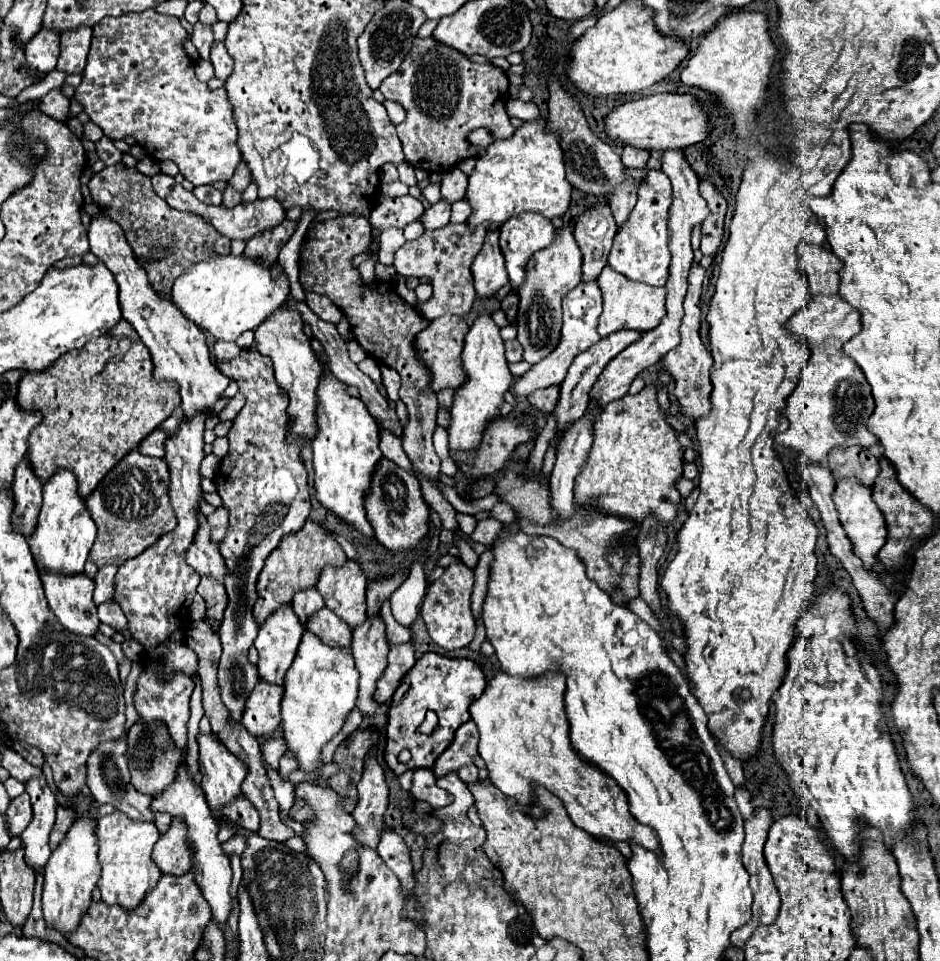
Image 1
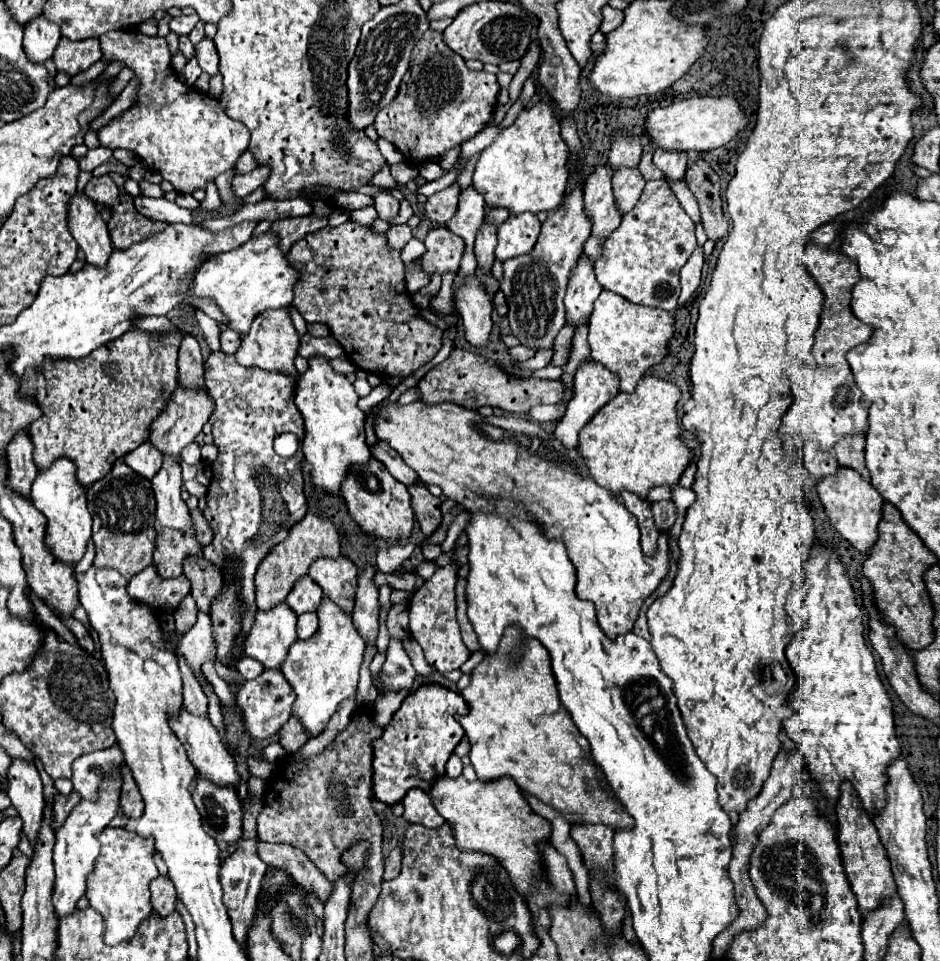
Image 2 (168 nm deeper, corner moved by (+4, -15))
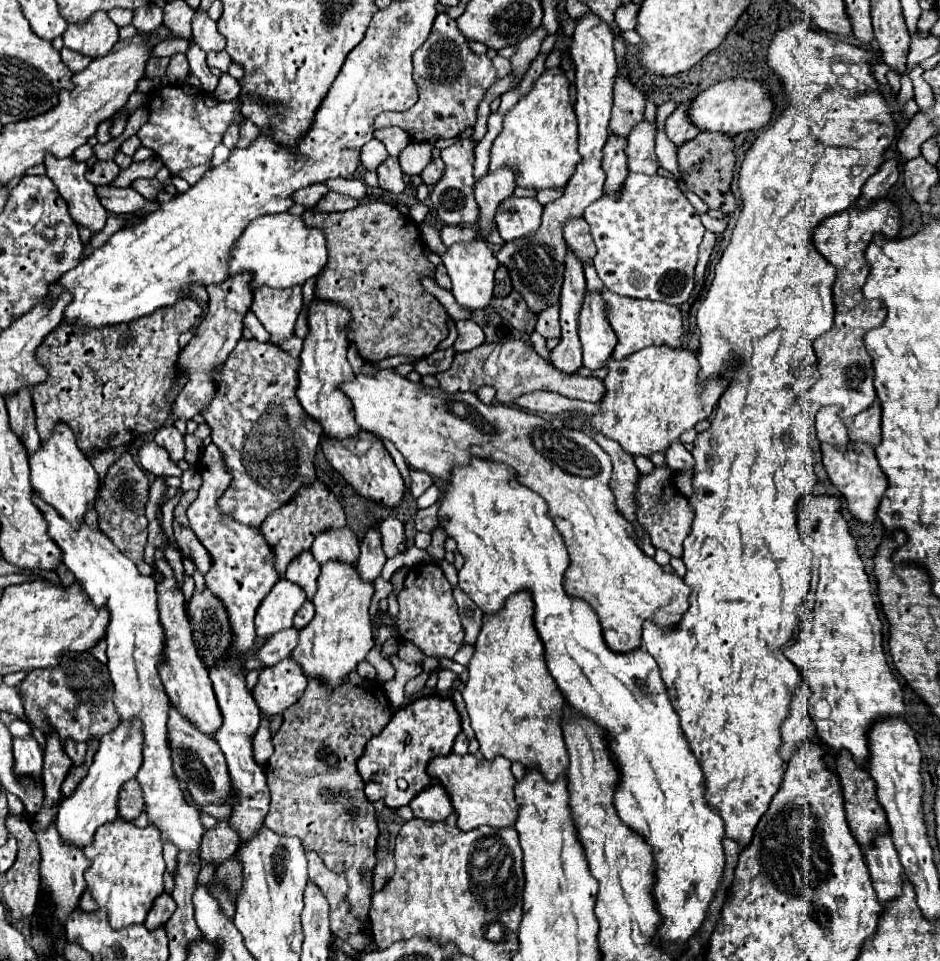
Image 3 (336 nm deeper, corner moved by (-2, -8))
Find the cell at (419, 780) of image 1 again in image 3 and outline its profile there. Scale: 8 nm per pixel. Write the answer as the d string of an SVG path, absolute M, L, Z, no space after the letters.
M432 785L422 793L418 793L410 801L410 807L414 811L414 817L428 819L428 821L442 821L452 813L450 797L440 785Z

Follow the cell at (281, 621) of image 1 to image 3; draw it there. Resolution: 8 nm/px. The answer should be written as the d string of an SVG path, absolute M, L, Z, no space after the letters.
M280 579L266 599L260 603L256 613L256 635L270 637L278 631L290 629L296 611L306 601L306 593L288 579Z

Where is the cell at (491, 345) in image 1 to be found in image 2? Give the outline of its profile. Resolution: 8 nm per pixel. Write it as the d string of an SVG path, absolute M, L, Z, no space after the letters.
M470 278L458 290L456 310L462 318L466 340L476 348L488 346L492 332L492 304L476 278Z

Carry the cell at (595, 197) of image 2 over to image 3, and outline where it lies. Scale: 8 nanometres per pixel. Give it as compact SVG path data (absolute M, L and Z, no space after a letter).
M610 135L604 145L604 159L602 159L602 169L606 171L604 191L612 197L620 191L628 173L628 161L624 149L626 149L626 137L618 135Z

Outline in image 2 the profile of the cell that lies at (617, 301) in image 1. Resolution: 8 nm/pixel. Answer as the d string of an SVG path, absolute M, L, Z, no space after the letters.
M602 290L590 318L588 342L592 348L592 360L616 372L616 376L620 378L620 392L632 392L646 370L666 356L672 332L674 316L670 312L652 306L632 304L628 300L622 300L622 296L616 296L614 292Z

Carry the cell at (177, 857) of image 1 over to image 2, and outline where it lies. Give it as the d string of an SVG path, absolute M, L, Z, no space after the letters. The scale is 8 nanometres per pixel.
M158 876L150 884L150 892L152 892L154 912L158 912L160 916L168 916L174 910L174 902L176 902L176 888L172 880L168 880L168 876Z

